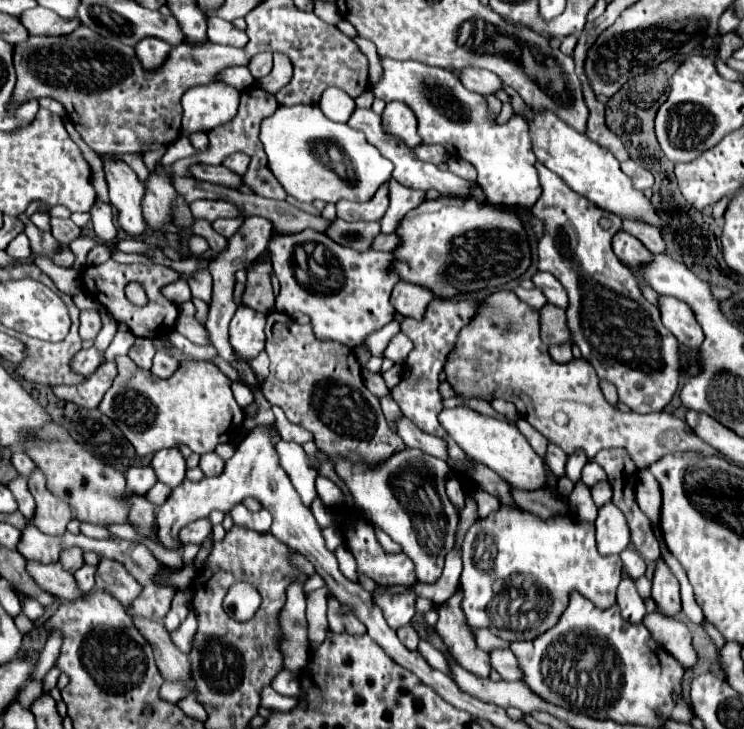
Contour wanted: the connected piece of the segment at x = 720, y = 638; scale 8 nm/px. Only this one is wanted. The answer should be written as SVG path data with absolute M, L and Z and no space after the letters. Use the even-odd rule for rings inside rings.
M703 621L703 629L705 629L705 633L708 634L718 651L725 646L726 639L719 631L715 631L715 627L711 623Z

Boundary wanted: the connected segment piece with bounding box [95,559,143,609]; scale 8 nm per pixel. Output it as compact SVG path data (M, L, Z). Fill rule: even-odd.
M101 559L97 573L95 573L95 587L101 591L111 593L125 609L131 607L131 599L139 597L139 583L131 579L131 573L117 561L111 559Z

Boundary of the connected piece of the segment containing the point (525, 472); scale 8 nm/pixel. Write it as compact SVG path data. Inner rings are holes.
M459 405L453 409L443 409L439 413L439 423L447 431L447 435L475 461L485 463L493 469L501 479L505 479L511 487L517 489L541 489L545 483L545 469L541 457L533 451L525 435L517 429L517 425L495 419L491 415L479 415L467 405Z

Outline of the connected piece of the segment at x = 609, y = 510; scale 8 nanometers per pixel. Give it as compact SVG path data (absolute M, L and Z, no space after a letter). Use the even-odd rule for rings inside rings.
M613 501L599 507L597 527L597 549L601 555L621 553L629 545L629 527L625 515L615 507Z

